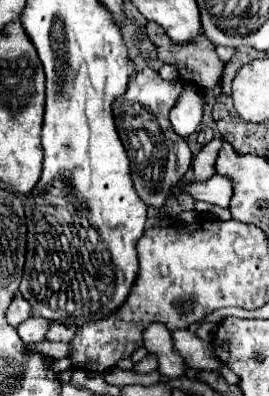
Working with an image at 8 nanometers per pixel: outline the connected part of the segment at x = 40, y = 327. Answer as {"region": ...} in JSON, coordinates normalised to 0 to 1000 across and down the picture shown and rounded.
{"region":[[[119,798],[112,808],[82,813],[59,833],[67,833],[67,848],[82,854],[89,869],[134,869],[134,864],[164,864],[171,859],[178,828],[186,828],[186,813],[171,803]]]}

